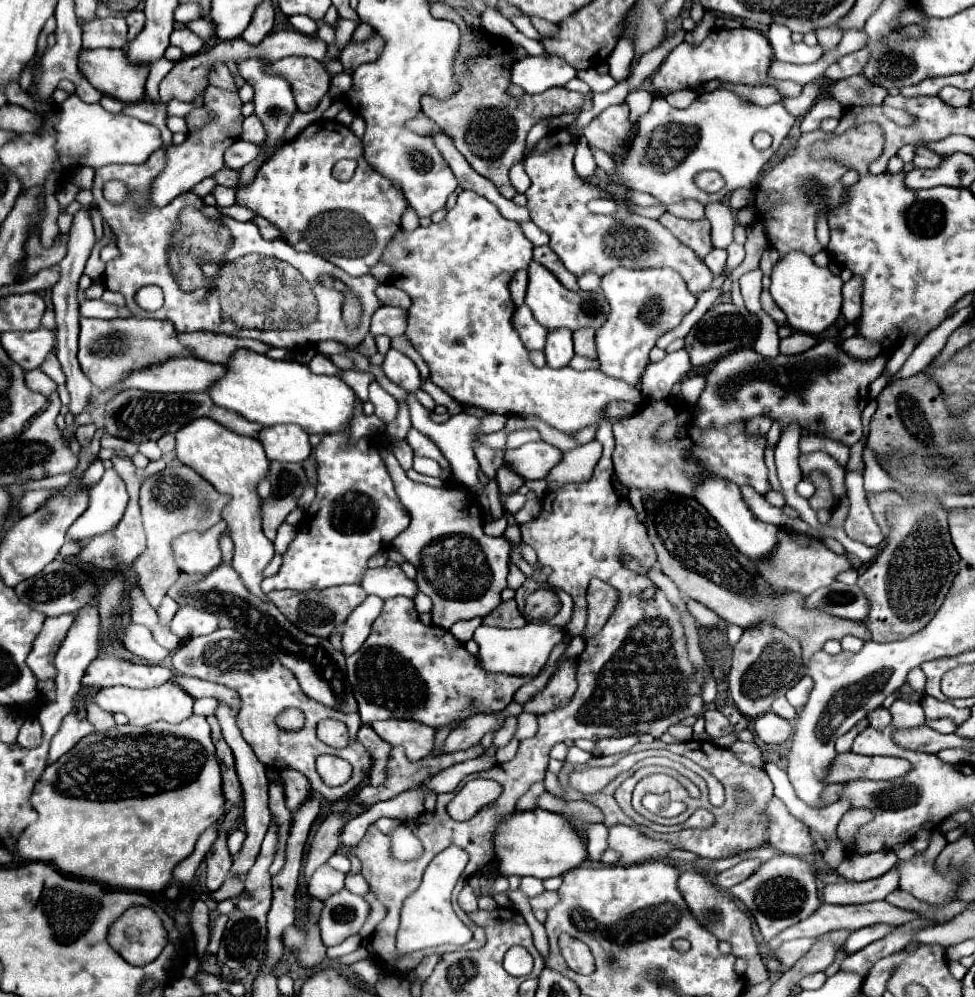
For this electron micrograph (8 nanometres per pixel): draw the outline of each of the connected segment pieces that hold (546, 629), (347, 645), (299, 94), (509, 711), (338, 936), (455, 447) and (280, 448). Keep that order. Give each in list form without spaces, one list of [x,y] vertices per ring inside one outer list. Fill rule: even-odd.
[[[527,623],[519,629],[497,629],[497,627],[485,627],[481,625],[473,639],[479,645],[479,661],[483,669],[491,673],[509,673],[509,675],[539,675],[545,667],[545,661],[553,649],[555,643],[563,639],[563,631],[555,629],[547,623]]]
[[[369,595],[345,621],[343,625],[343,655],[355,653],[367,639],[373,621],[383,609],[383,599]]]
[[[285,57],[271,63],[269,71],[277,71],[291,83],[299,111],[315,109],[329,91],[331,75],[311,57]]]
[[[511,701],[507,705],[505,711],[501,711],[499,715],[473,715],[469,719],[465,719],[463,723],[459,723],[451,735],[443,741],[443,745],[439,749],[433,751],[433,755],[443,755],[443,753],[453,753],[453,751],[459,751],[461,747],[473,747],[481,741],[481,737],[491,731],[491,729],[499,729],[503,719],[507,715],[519,715],[523,709],[517,701]]]
[[[347,889],[329,895],[323,901],[323,911],[319,917],[323,945],[339,945],[343,939],[359,933],[367,913],[369,905],[361,895],[355,895]]]
[[[409,395],[407,397],[407,403],[409,403],[409,413],[411,413],[411,421],[413,421],[413,427],[419,429],[425,437],[429,437],[443,453],[443,457],[449,461],[451,465],[451,473],[455,473],[455,479],[469,487],[469,489],[479,489],[479,495],[483,495],[483,485],[479,483],[479,463],[477,463],[477,457],[475,457],[475,435],[479,431],[479,425],[481,425],[481,419],[479,417],[473,417],[473,415],[467,415],[467,413],[459,413],[459,415],[453,415],[449,421],[445,423],[433,423],[429,419],[429,411],[413,397]]]
[[[297,425],[263,427],[257,433],[257,441],[263,445],[269,461],[303,463],[311,453],[309,435]]]

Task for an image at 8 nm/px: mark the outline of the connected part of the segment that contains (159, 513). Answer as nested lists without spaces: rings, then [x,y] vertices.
[[[203,477],[177,479],[177,487],[141,487],[139,507],[147,535],[147,549],[137,559],[135,569],[137,569],[139,587],[153,609],[161,605],[161,599],[165,597],[167,589],[179,577],[179,569],[171,550],[171,539],[187,531],[207,531],[209,527],[219,523],[223,503],[227,503],[227,497],[219,495],[213,489],[213,485]]]

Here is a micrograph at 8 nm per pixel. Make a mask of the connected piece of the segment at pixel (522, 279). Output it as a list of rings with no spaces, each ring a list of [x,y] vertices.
[[[517,271],[509,283],[509,291],[511,297],[515,301],[515,305],[521,305],[525,299],[525,291],[527,291],[527,271]]]

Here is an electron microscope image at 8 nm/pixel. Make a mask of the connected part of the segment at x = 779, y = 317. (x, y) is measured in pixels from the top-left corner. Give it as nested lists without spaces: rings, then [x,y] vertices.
[[[763,291],[761,293],[761,307],[763,307],[763,311],[767,313],[767,315],[771,315],[779,325],[783,325],[787,319],[785,319],[785,313],[775,305],[775,301],[771,299],[771,295],[769,295],[769,291]]]

